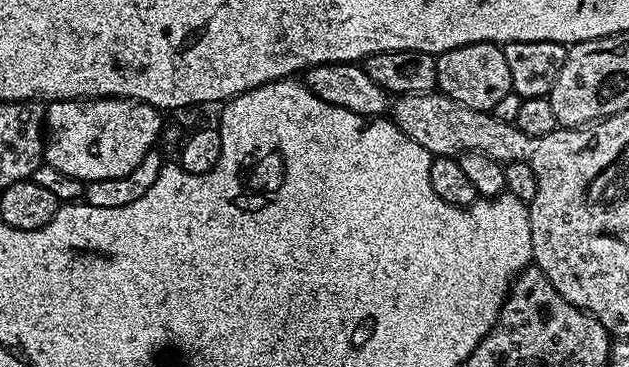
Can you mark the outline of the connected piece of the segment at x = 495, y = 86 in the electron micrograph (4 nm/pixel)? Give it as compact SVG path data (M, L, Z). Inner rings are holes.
M467 44L454 50L446 50L436 56L438 78L436 86L445 96L454 98L454 102L462 102L462 106L470 106L475 112L491 112L498 101L512 92L510 69L506 66L506 54L498 44Z

